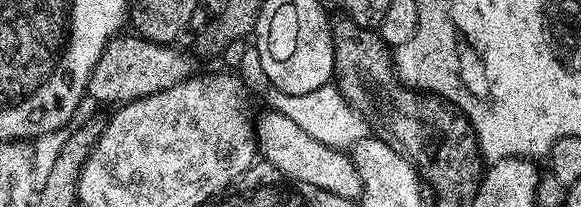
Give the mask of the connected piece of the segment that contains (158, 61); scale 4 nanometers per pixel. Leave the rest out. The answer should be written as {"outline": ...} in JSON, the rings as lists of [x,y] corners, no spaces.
{"outline":[[[137,34],[126,35],[119,35],[106,45],[100,62],[96,62],[96,66],[90,72],[88,92],[100,103],[114,104],[113,106],[131,104],[134,100],[155,96],[157,92],[183,84],[195,75],[193,62],[186,53],[178,49],[178,46],[154,44]]]}

